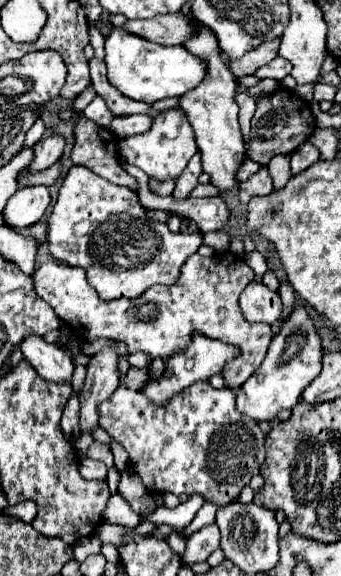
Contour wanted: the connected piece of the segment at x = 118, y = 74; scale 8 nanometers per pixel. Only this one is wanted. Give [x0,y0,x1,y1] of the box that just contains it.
[105,28,207,104]

